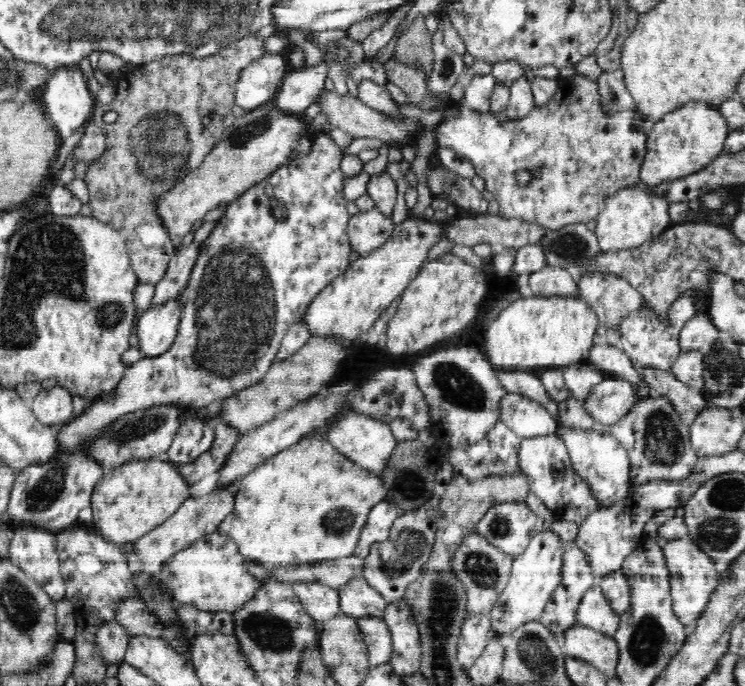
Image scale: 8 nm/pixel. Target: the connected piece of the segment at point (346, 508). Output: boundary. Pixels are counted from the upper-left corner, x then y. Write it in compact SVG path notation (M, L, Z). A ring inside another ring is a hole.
M306 438L254 467L236 484L234 512L217 530L237 544L244 558L272 570L352 556L373 506L387 500L383 479L344 457L326 438Z

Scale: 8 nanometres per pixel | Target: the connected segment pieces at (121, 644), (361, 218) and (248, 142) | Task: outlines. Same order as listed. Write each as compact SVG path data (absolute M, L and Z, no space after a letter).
M115 618L104 621L96 634L96 649L101 658L109 665L124 661L130 634Z
M377 208L368 212L359 212L352 215L347 228L351 250L359 256L366 256L380 248L394 230L392 218L384 216Z
M266 102L254 110L236 118L231 126L225 128L220 142L205 156L201 166L188 170L184 178L162 194L157 200L157 215L169 232L170 242L178 247L182 238L192 232L192 225L202 220L210 210L220 204L230 204L284 165L290 152L296 150L298 138L308 132L308 124L298 116L288 116L274 108L274 102Z

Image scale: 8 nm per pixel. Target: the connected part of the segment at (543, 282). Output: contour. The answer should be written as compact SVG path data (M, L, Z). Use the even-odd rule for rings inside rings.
M562 267L540 268L529 276L529 286L535 296L579 296L574 271Z

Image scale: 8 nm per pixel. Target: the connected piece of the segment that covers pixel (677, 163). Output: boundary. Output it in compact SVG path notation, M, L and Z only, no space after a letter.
M698 100L675 108L654 123L651 132L647 134L646 154L641 164L641 183L658 185L672 182L672 180L685 179L686 176L700 172L712 163L718 155L724 154L725 140L729 134L726 119L720 114L718 106Z

